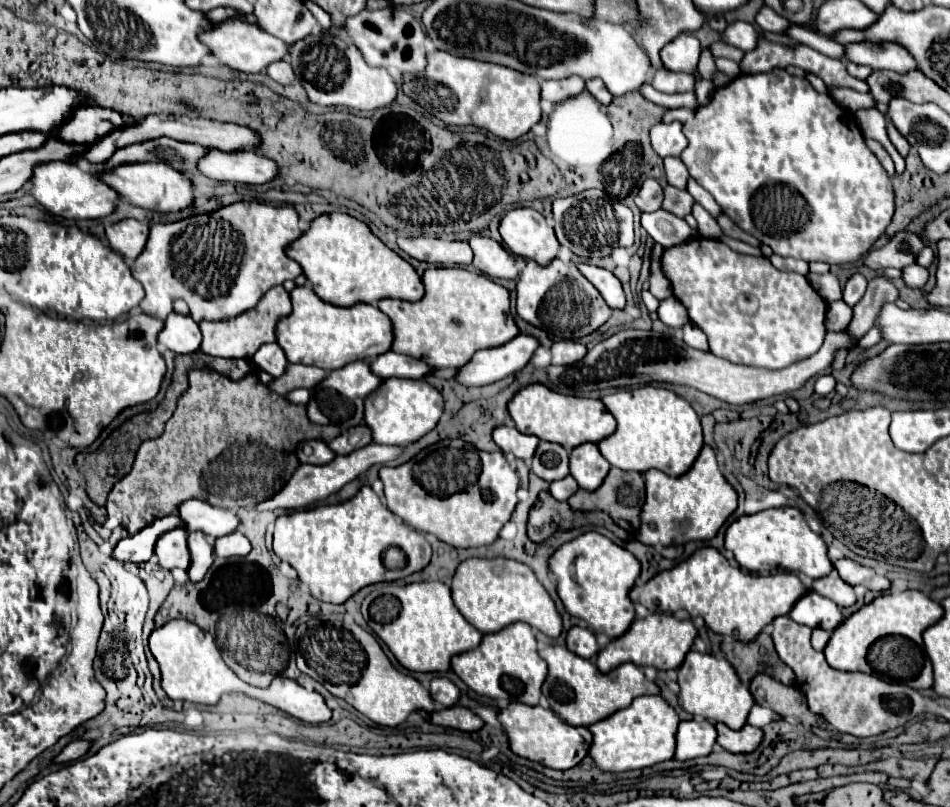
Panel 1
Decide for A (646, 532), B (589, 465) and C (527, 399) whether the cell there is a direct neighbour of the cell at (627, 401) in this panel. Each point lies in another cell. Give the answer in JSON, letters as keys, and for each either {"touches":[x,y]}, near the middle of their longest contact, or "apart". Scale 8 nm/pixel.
{"A":{"touches":[680,474]},"B":{"touches":[603,455]},"C":{"touches":[613,418]}}

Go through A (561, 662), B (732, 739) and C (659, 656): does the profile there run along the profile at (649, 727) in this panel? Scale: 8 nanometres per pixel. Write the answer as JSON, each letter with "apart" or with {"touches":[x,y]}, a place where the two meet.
{"A":{"touches":[622,708]},"B":"apart","C":"apart"}

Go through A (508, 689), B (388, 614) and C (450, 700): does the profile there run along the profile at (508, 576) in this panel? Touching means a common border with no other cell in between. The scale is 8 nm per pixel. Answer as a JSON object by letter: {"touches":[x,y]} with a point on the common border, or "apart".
{"A":{"touches":[511,624]},"B":{"touches":[462,614]},"C":"apart"}

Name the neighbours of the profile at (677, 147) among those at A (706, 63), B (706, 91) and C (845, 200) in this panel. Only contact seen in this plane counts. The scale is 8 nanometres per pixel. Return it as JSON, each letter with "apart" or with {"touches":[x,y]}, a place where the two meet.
{"A":"apart","B":"apart","C":{"touches":[685,138]}}

